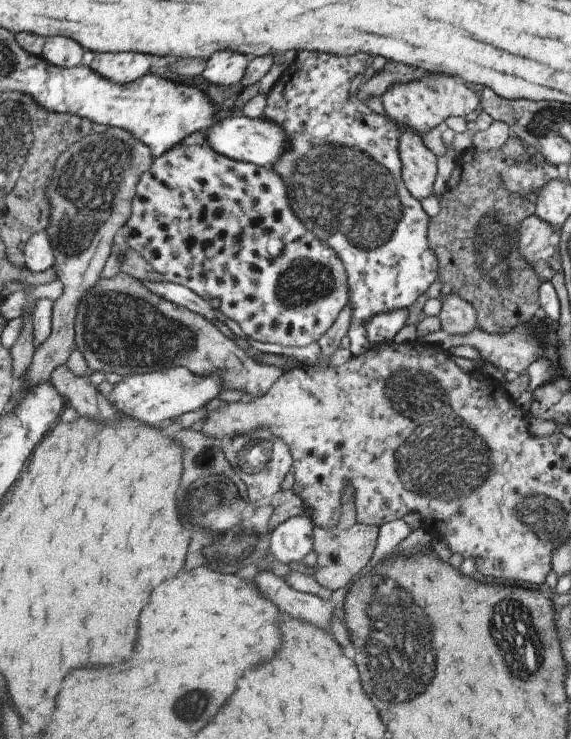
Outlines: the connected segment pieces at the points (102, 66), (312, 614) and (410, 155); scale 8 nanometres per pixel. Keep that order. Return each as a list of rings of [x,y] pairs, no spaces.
[[[123,52],[123,54],[97,54],[91,68],[119,86],[127,86],[149,76],[155,66],[151,54]]]
[[[395,518],[395,520],[391,520],[391,522],[387,522],[387,524],[383,524],[383,526],[379,526],[379,538],[377,538],[377,546],[375,546],[375,554],[373,554],[373,558],[371,558],[371,562],[345,586],[345,588],[341,588],[341,590],[335,590],[333,594],[331,594],[331,598],[327,600],[327,598],[321,598],[321,596],[315,596],[315,594],[305,594],[305,592],[301,592],[301,590],[297,590],[297,588],[293,588],[291,584],[287,584],[287,580],[285,578],[281,578],[281,576],[277,576],[277,574],[273,574],[271,570],[267,570],[267,568],[261,568],[259,570],[259,574],[255,576],[255,584],[257,584],[257,588],[259,588],[259,592],[267,598],[267,600],[271,600],[273,604],[277,604],[283,612],[287,612],[287,614],[291,614],[291,616],[295,616],[295,618],[301,618],[301,620],[307,620],[307,622],[311,622],[311,624],[317,624],[317,626],[321,626],[321,628],[327,628],[327,630],[331,630],[331,626],[333,626],[333,616],[335,616],[335,610],[339,610],[339,606],[343,606],[345,604],[345,596],[347,596],[347,592],[349,592],[349,588],[359,580],[359,578],[363,578],[367,572],[371,572],[371,568],[375,568],[377,564],[381,564],[387,556],[391,556],[395,550],[397,550],[397,546],[411,534],[413,530],[411,530],[411,526],[405,522],[405,520],[401,520],[401,518]]]
[[[403,132],[401,160],[403,160],[403,178],[411,194],[417,200],[431,196],[439,166],[437,166],[437,156],[423,144],[419,134]]]

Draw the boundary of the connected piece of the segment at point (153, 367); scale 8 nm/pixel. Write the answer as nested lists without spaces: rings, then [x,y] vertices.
[[[121,272],[101,282],[81,300],[77,316],[77,350],[83,352],[91,372],[137,376],[167,368],[189,368],[199,376],[223,372],[225,390],[245,390],[247,398],[263,398],[285,376],[283,368],[267,366],[249,356],[235,340],[227,338],[209,318],[179,306],[153,292],[143,280]]]

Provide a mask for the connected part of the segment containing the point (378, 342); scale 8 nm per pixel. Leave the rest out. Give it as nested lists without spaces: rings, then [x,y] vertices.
[[[409,308],[403,310],[393,310],[393,312],[385,312],[381,316],[375,316],[373,320],[369,320],[365,324],[367,328],[367,338],[371,340],[373,346],[383,346],[393,342],[393,338],[397,336],[397,332],[407,324],[409,320]]]

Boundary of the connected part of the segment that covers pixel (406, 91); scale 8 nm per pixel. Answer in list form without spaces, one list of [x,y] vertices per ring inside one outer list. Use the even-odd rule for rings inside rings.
[[[421,72],[415,76],[409,84],[395,84],[389,88],[387,94],[383,94],[383,108],[385,114],[397,122],[413,128],[415,132],[429,132],[441,122],[447,122],[451,118],[465,118],[473,114],[479,106],[483,106],[483,100],[479,100],[477,92],[469,88],[465,82],[455,80],[447,74],[429,74]]]

